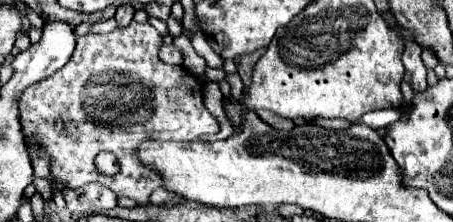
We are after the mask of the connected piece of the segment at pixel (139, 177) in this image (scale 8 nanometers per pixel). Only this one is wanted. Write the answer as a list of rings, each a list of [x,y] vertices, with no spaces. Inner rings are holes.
[[[134,20],[126,28],[116,28],[110,34],[78,36],[78,46],[68,64],[50,78],[36,82],[22,92],[18,110],[24,136],[30,136],[30,132],[34,132],[34,136],[42,140],[42,146],[50,156],[50,170],[54,172],[54,176],[58,176],[58,180],[62,180],[70,188],[98,182],[108,186],[116,196],[128,196],[144,206],[148,204],[150,194],[158,186],[162,186],[162,176],[138,164],[136,150],[142,140],[168,140],[170,136],[174,136],[174,140],[196,140],[200,134],[220,132],[216,116],[212,116],[210,110],[204,106],[204,82],[200,78],[196,78],[194,82],[194,74],[190,74],[182,64],[174,66],[162,62],[158,58],[158,50],[162,44],[162,36],[152,24],[138,24]],[[102,150],[114,152],[114,156],[118,158],[120,172],[116,176],[102,176],[96,170],[94,158]]]

